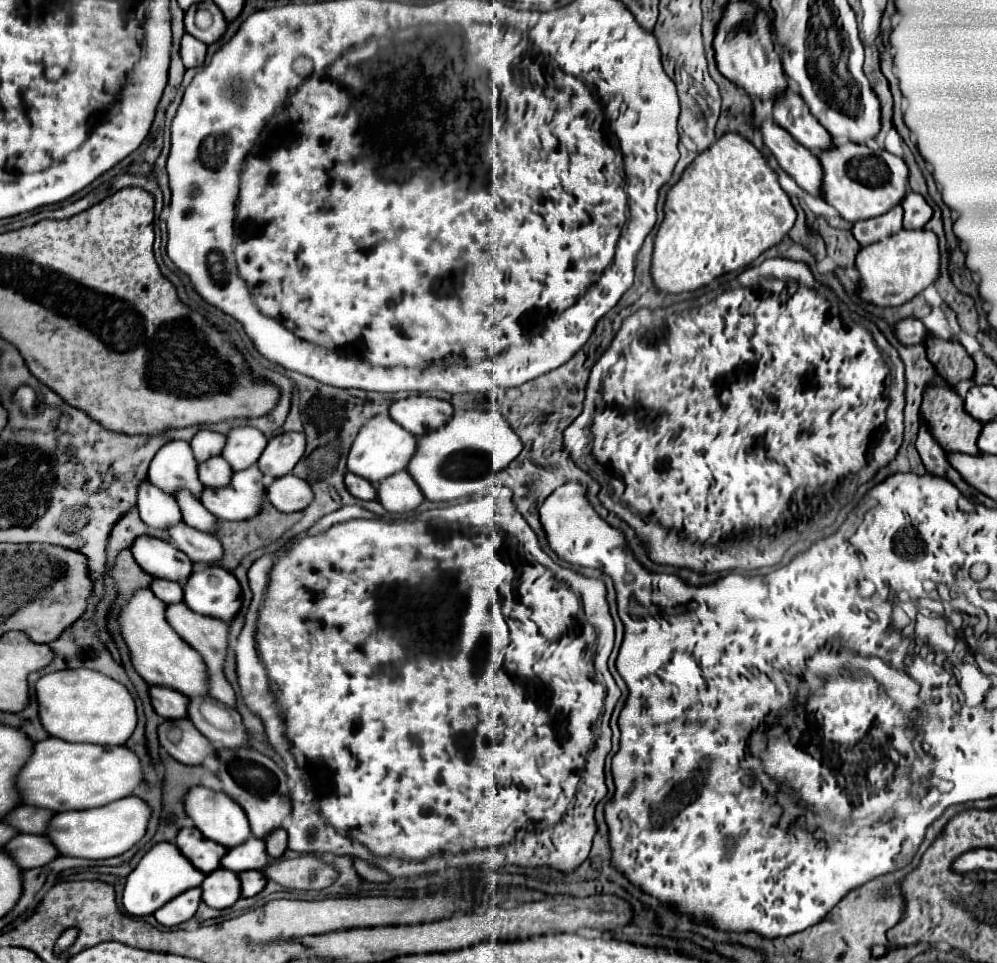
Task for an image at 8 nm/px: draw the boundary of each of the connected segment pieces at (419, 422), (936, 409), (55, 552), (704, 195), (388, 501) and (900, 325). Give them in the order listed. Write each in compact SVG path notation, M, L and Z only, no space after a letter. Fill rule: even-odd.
M411 396L393 402L389 408L389 416L415 436L423 436L427 434L427 430L443 426L443 422L447 422L451 414L453 406L449 402L431 396Z
M927 384L923 390L923 404L921 404L921 416L927 420L931 434L947 452L965 452L965 454L979 454L977 448L977 436L981 430L981 424L971 418L963 408L963 398L955 392L953 386L937 386Z
M15 544L15 558L17 562L31 560L31 564L21 566L21 570L7 572L5 578L9 582L9 590L19 590L19 614L15 612L15 624L11 630L25 632L37 644L49 644L61 636L61 632L71 626L75 620L81 618L87 606L87 598L91 596L91 580L87 572L87 558L79 552L71 552L61 546L51 544ZM37 568L37 570L25 570ZM35 572L35 574L25 574Z
M731 132L719 138L715 146L699 154L689 164L681 180L669 190L663 212L665 218L655 236L653 260L649 270L655 290L663 294L695 292L727 272L751 266L767 248L781 242L781 238L791 230L797 216L789 202L789 196L779 186L777 176L767 164L765 156L743 136Z
M407 472L383 478L377 488L377 498L387 512L409 512L425 500L419 486L415 486L415 480Z
M905 318L905 320L899 320L895 326L893 326L893 332L897 336L897 340L905 346L913 346L913 344L921 344L929 330L917 320L917 318Z

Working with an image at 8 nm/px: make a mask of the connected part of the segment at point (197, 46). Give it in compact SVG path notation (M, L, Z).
M185 34L181 40L181 48L179 48L179 56L181 56L181 62L185 64L185 68L201 66L205 60L205 50L207 50L207 46L201 40L193 38L191 34Z

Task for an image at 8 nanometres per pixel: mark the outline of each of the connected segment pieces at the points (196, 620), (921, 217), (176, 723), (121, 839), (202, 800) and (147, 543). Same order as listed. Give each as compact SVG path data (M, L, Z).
M177 602L177 604L169 604L165 610L165 618L171 624L171 628L191 646L195 648L205 666L207 666L207 682L209 682L209 696L227 702L227 706L235 706L235 692L231 688L231 684L225 680L223 676L223 660L225 660L225 652L227 652L227 624L223 620L211 618L211 616L203 616L203 614L195 614L191 608L187 608L185 602Z
M909 192L903 198L901 206L903 206L903 212L905 212L903 214L903 228L913 228L913 230L915 228L923 228L931 220L931 216L933 216L931 206L917 192Z
M189 718L165 720L157 728L159 744L183 764L201 764L207 754L215 754L211 742L193 726Z
M127 796L91 810L81 810L81 812L71 810L71 812L55 814L45 830L45 836L57 848L59 856L103 860L103 858L119 856L127 852L133 844L137 844L145 834L149 816L151 816L151 808L143 800L135 796Z
M195 786L195 788L187 790L183 804L185 804L185 812L193 820L195 828L199 828L199 832L205 838L215 840L217 844L223 844L225 848L239 846L251 836L251 828L247 826L247 816L243 814L241 806L237 802L231 802L231 798L227 798L227 794L223 794L223 792L215 792L205 786Z
M139 536L131 544L131 552L133 552L133 558L137 560L137 564L155 578L183 582L193 570L191 562L181 558L181 556L185 556L181 550L177 550L169 542L153 538L153 536Z

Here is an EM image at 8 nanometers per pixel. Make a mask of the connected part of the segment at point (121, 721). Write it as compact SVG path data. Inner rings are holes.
M79 668L45 674L35 684L35 696L39 702L39 720L45 732L67 742L121 746L137 726L135 702L129 690L95 670Z

